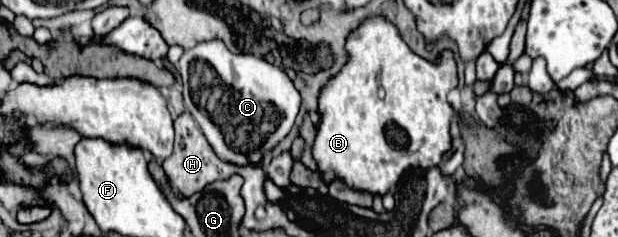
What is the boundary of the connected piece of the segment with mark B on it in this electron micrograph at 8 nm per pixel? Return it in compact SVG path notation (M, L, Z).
M384 17L364 21L360 29L348 37L346 49L350 61L334 79L330 79L318 99L322 125L314 141L314 159L326 183L332 179L342 179L352 189L384 195L406 169L428 169L432 165L440 165L442 153L450 149L448 129L454 109L446 101L446 93L458 83L456 63L450 51L442 53L442 61L438 65L418 57L400 39L398 29L384 21Z

